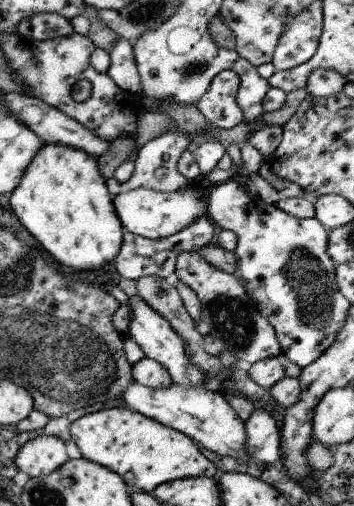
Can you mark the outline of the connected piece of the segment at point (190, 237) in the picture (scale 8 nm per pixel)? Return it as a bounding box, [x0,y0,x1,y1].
[114,215,217,280]

